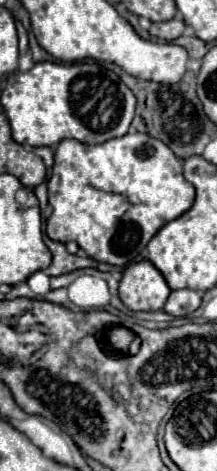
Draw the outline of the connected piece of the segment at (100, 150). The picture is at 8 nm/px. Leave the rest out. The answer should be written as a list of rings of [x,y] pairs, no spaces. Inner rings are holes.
[[[134,132],[134,134],[124,134],[120,138],[112,138],[104,144],[98,144],[98,146],[88,146],[88,144],[80,144],[76,140],[62,140],[56,148],[56,154],[54,154],[54,170],[52,170],[52,176],[48,180],[48,204],[52,206],[52,214],[50,218],[46,220],[46,234],[48,238],[56,240],[56,242],[76,242],[90,258],[94,258],[96,262],[104,262],[104,264],[112,264],[112,266],[126,266],[130,264],[148,244],[148,240],[170,220],[182,216],[194,202],[194,186],[190,182],[186,182],[186,178],[182,176],[182,166],[178,162],[178,158],[174,156],[174,152],[160,140],[148,136],[148,134],[140,134],[140,132]]]

